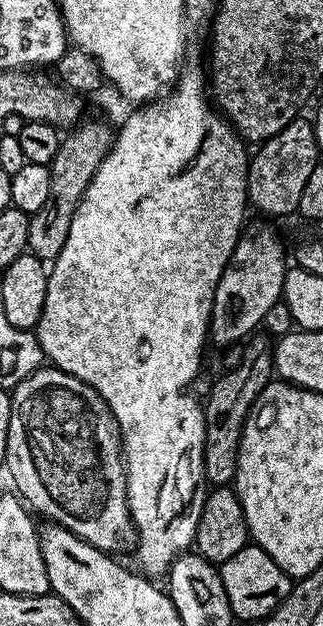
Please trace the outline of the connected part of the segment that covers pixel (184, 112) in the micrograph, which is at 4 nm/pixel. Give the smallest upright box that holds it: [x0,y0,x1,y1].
[34,65,250,575]

